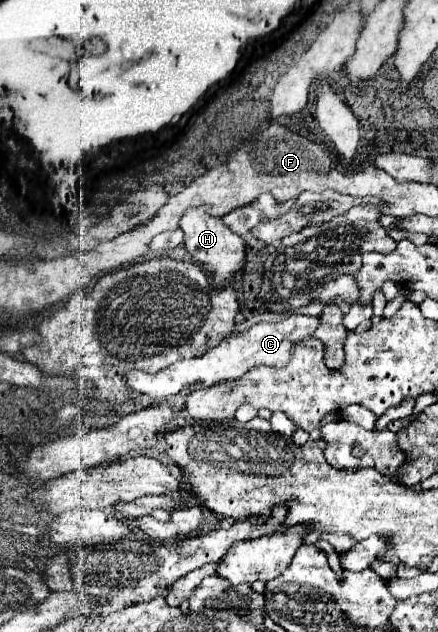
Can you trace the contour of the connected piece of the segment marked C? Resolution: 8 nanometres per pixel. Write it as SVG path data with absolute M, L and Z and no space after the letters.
M297 314L289 316L287 320L283 320L279 324L259 322L259 324L251 326L249 330L245 330L241 334L227 336L221 344L211 348L205 356L191 358L191 360L179 360L179 362L171 364L169 368L165 368L157 374L147 374L147 372L141 372L141 370L133 370L125 378L127 378L129 386L135 388L137 392L147 394L151 398L167 400L169 396L175 396L181 390L185 390L185 388L189 388L197 382L201 382L203 386L213 386L219 380L239 380L243 374L247 374L249 370L253 370L257 366L281 368L291 358L293 342L311 336L317 326L319 326L319 318L315 318L315 316L297 316Z

